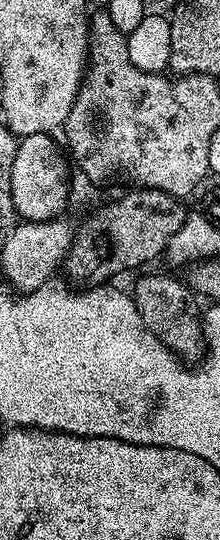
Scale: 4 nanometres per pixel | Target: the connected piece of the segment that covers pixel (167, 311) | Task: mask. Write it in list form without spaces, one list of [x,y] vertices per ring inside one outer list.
[[[150,273],[147,277],[140,278],[132,288],[134,306],[138,309],[138,316],[141,317],[146,332],[152,334],[157,341],[163,341],[171,353],[182,359],[201,358],[204,353],[204,321],[200,309],[198,313],[199,302],[195,294],[183,282],[182,285],[174,277]]]

